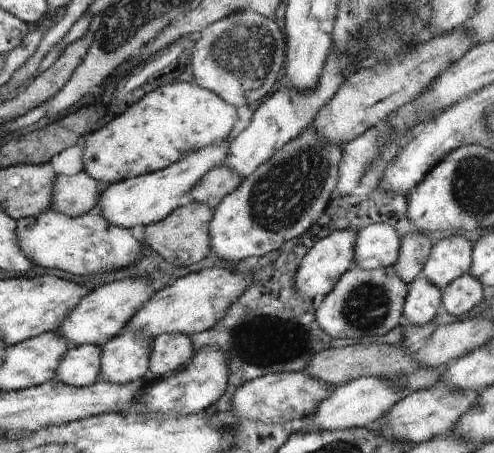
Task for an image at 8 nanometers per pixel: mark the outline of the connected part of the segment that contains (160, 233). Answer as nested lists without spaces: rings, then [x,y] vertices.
[[[185,200],[160,222],[146,225],[143,242],[174,266],[186,267],[200,262],[200,260],[212,254],[208,226],[210,226],[214,211],[208,204]]]

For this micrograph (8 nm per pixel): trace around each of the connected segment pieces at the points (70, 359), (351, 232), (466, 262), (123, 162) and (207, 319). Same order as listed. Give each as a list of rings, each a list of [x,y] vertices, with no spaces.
[[[94,345],[71,346],[56,368],[57,380],[76,387],[90,386],[100,380],[102,348]]]
[[[348,228],[348,230],[332,232],[308,250],[304,260],[300,262],[300,268],[298,268],[296,276],[294,276],[294,286],[296,286],[300,296],[304,296],[306,300],[318,301],[326,296],[328,292],[332,292],[334,285],[344,272],[352,270],[352,267],[356,264],[356,260],[354,260],[354,242],[358,238],[356,236],[358,231],[358,228]]]
[[[449,233],[433,245],[422,277],[441,290],[455,278],[469,274],[473,244],[460,233]]]
[[[174,82],[146,93],[106,124],[84,136],[83,171],[112,184],[168,168],[186,154],[224,142],[238,122],[236,107],[195,82]]]
[[[212,266],[176,279],[156,291],[125,326],[127,330],[140,330],[148,336],[160,334],[191,335],[211,329],[228,312],[230,304],[250,286],[250,276],[236,274],[222,266]]]

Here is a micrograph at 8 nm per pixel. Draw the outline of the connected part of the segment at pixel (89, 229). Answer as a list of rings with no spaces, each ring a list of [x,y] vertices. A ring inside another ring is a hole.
[[[94,206],[90,212],[82,216],[72,217],[62,212],[56,213],[51,208],[35,217],[26,217],[16,221],[16,238],[20,244],[20,252],[36,266],[44,266],[48,270],[62,270],[74,276],[94,276],[102,272],[122,270],[140,258],[140,242],[132,235],[131,229],[112,226],[102,216],[102,210]]]

